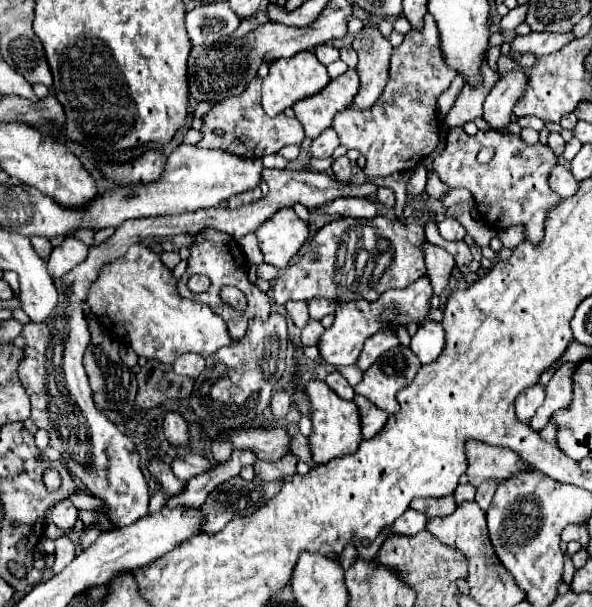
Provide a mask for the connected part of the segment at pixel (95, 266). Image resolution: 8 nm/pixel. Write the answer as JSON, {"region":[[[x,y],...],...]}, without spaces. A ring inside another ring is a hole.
{"region":[[[263,168],[263,180],[267,182],[269,192],[261,200],[257,200],[255,204],[249,204],[245,208],[237,208],[237,210],[203,208],[203,210],[197,210],[197,212],[185,212],[185,214],[175,214],[175,216],[149,216],[149,218],[125,220],[125,224],[121,224],[109,240],[101,242],[99,246],[89,248],[89,256],[87,256],[85,262],[81,262],[77,268],[73,268],[71,272],[61,276],[61,280],[59,280],[61,284],[57,284],[61,304],[55,310],[55,314],[49,320],[45,320],[45,324],[31,322],[31,324],[25,324],[23,330],[21,330],[21,336],[25,338],[25,348],[23,348],[23,358],[21,358],[21,364],[19,364],[19,380],[21,380],[21,386],[25,388],[27,396],[31,398],[31,420],[35,422],[37,428],[49,432],[49,446],[59,450],[61,462],[71,472],[71,476],[77,478],[89,490],[91,496],[95,496],[97,500],[103,502],[103,508],[99,508],[95,512],[103,512],[107,516],[109,530],[119,528],[119,526],[129,526],[131,522],[139,520],[141,516],[145,516],[149,512],[149,488],[147,488],[147,482],[145,482],[145,478],[141,474],[141,468],[139,468],[139,454],[137,454],[135,444],[129,440],[127,434],[123,434],[111,420],[107,420],[97,410],[97,406],[93,404],[93,398],[91,398],[91,386],[89,386],[87,374],[83,370],[83,352],[89,344],[89,330],[87,330],[87,320],[85,320],[83,310],[81,310],[81,302],[87,296],[87,288],[97,278],[103,264],[117,260],[119,256],[123,256],[129,250],[131,244],[135,244],[143,238],[149,238],[149,236],[167,238],[167,236],[177,236],[177,234],[199,234],[205,228],[213,228],[213,230],[225,232],[225,234],[229,234],[231,238],[237,240],[243,234],[255,232],[279,208],[293,206],[295,202],[301,202],[307,208],[317,208],[321,204],[327,204],[327,202],[331,202],[335,198],[343,198],[343,196],[373,196],[375,190],[377,190],[377,186],[367,184],[367,182],[365,184],[355,184],[355,182],[353,184],[337,184],[327,174],[315,172],[315,170],[311,170],[311,172],[307,172],[307,170],[293,172],[293,170]]]}

